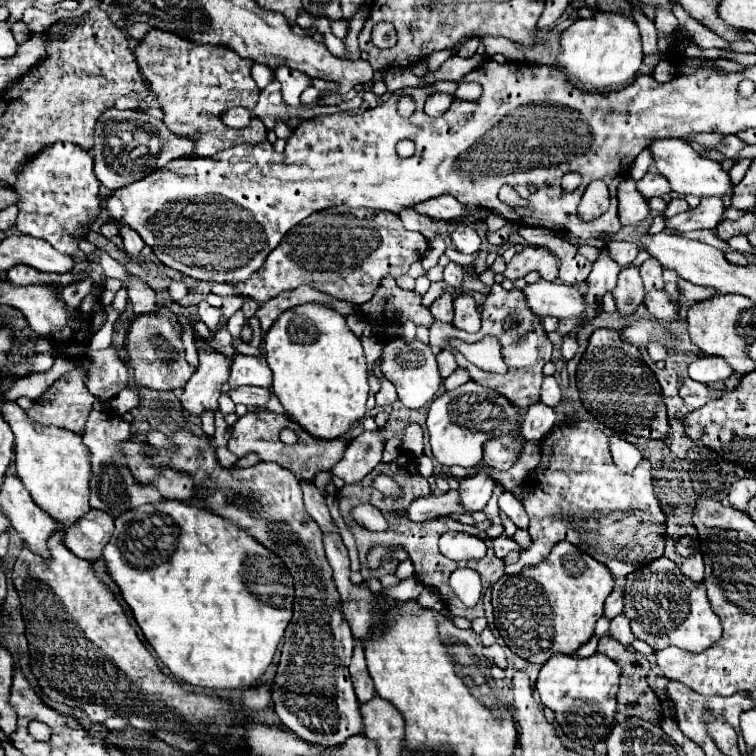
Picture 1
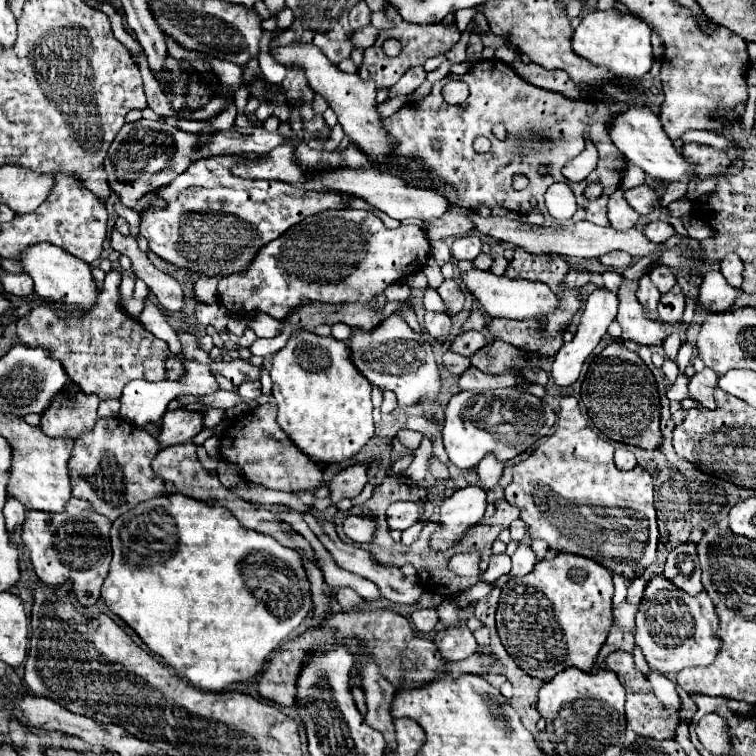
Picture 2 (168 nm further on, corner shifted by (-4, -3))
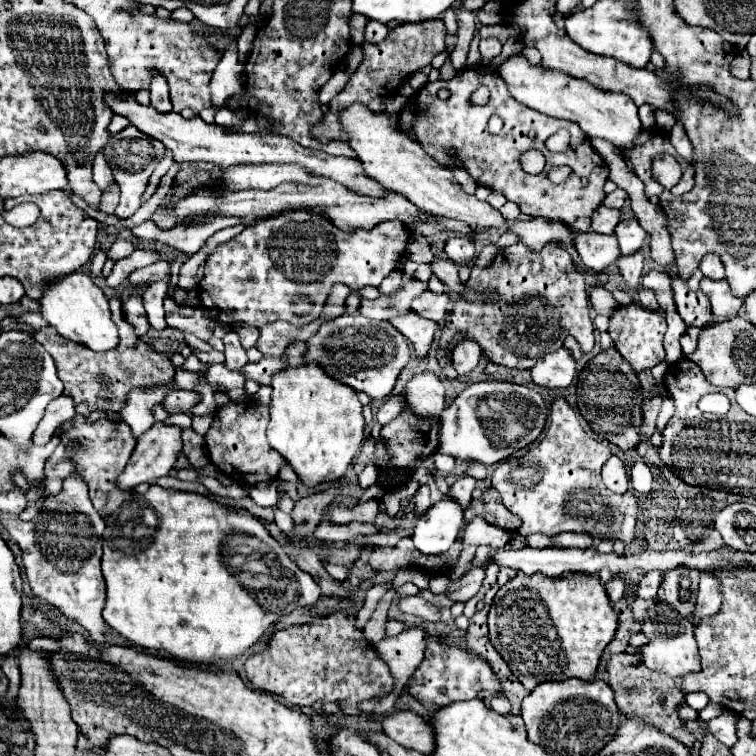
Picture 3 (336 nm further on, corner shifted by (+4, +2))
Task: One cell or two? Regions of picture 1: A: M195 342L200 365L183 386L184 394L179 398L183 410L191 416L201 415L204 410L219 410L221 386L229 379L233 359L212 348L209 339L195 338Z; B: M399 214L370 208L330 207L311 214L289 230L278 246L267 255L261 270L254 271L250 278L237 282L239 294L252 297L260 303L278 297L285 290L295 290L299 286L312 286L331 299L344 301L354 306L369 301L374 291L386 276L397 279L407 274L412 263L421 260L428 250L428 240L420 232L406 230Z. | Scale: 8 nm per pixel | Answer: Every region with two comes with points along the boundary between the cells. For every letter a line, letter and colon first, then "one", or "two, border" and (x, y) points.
A: one
B: one

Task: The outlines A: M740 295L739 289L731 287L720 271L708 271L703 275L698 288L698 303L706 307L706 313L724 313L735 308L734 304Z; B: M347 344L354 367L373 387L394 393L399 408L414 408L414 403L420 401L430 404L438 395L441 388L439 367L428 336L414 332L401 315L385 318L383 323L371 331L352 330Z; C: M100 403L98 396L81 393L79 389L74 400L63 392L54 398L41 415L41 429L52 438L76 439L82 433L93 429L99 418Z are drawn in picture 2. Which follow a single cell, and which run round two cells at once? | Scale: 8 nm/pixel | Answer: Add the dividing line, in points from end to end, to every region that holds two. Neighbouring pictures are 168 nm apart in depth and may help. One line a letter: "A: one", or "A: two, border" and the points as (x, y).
A: one
B: one
C: one

